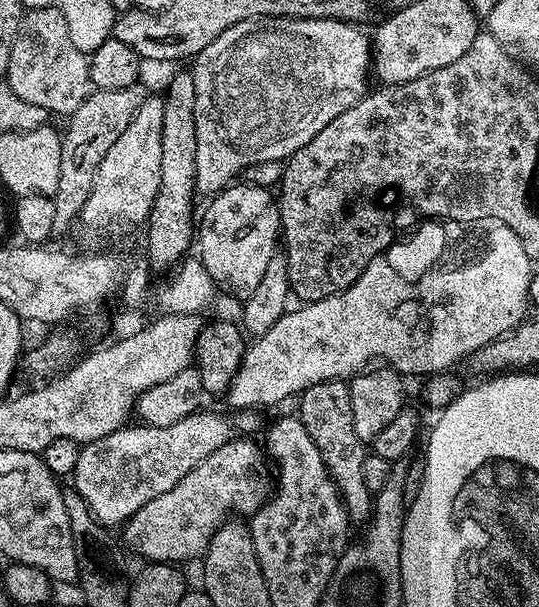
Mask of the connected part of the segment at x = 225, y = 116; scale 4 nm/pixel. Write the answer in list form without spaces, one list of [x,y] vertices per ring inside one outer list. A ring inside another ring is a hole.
[[[259,18],[241,24],[233,24],[233,28],[225,28],[213,44],[209,44],[199,54],[195,55],[193,65],[190,67],[193,76],[193,92],[195,103],[193,104],[193,116],[197,128],[197,158],[195,160],[195,189],[200,195],[214,196],[221,190],[226,190],[232,185],[233,180],[242,175],[245,168],[249,168],[258,162],[273,160],[283,162],[296,154],[325,124],[337,120],[341,112],[353,108],[368,89],[366,78],[373,66],[373,42],[370,37],[362,34],[362,29],[356,28],[352,23],[333,20],[332,18]]]

